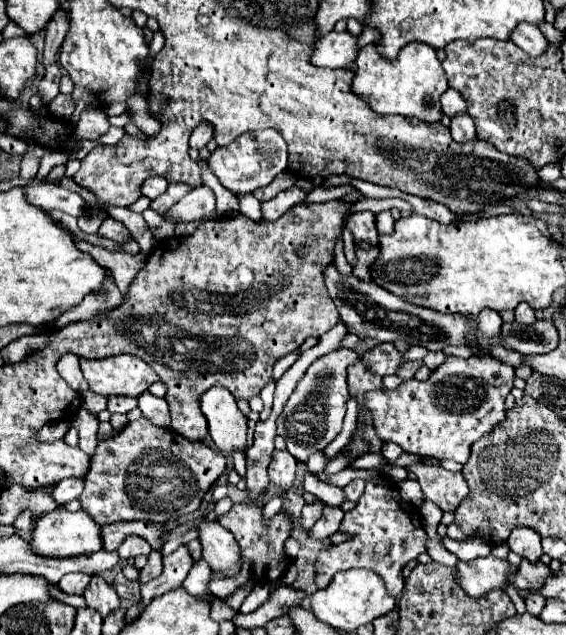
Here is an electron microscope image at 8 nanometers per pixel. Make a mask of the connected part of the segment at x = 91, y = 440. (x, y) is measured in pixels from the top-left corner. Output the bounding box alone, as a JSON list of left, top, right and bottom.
[71,409,97,455]

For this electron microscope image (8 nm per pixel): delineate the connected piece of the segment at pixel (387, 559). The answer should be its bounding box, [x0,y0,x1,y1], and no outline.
[315,483,427,597]

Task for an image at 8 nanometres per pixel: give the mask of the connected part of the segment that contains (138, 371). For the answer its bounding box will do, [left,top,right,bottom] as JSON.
[81,355,159,397]

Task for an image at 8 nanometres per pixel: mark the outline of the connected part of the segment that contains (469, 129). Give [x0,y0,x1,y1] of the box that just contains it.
[451,113,475,143]

